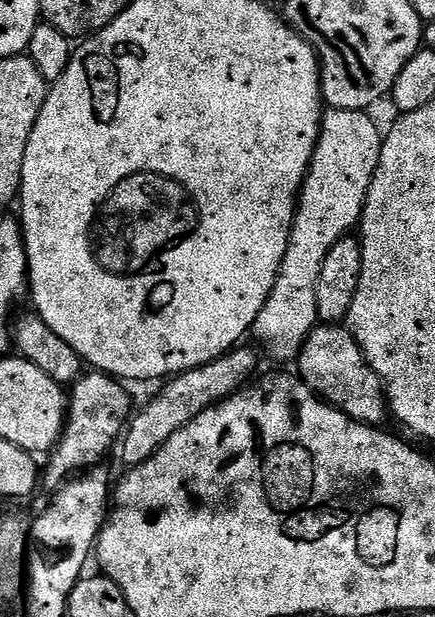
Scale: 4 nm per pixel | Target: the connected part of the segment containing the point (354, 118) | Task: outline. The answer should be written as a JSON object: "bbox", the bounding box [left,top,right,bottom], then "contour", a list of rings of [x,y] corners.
{"bbox":[251,108,384,363],"contour":[[[327,108],[322,114],[322,130],[310,160],[310,169],[302,189],[298,193],[298,208],[294,210],[294,222],[288,239],[288,251],[284,251],[284,263],[280,263],[278,279],[273,285],[269,299],[265,301],[251,329],[252,337],[258,341],[265,353],[278,363],[295,362],[302,351],[310,330],[318,323],[316,311],[316,283],[320,280],[320,267],[324,255],[336,247],[343,237],[353,234],[359,228],[366,196],[376,167],[380,163],[380,151],[384,140],[383,130],[378,130],[369,112],[360,109]]]}

